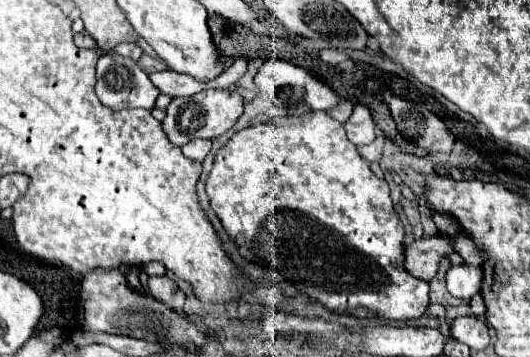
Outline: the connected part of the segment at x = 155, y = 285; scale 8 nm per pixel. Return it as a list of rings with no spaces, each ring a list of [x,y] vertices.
[[[154,275],[154,277],[150,277],[148,289],[158,299],[166,301],[170,307],[174,307],[174,309],[182,309],[184,307],[184,301],[186,301],[184,291],[180,291],[180,287],[168,275]]]

